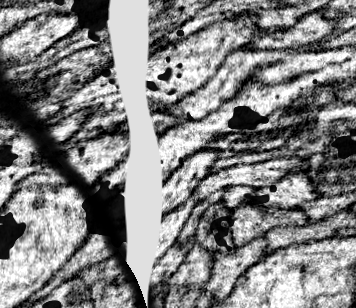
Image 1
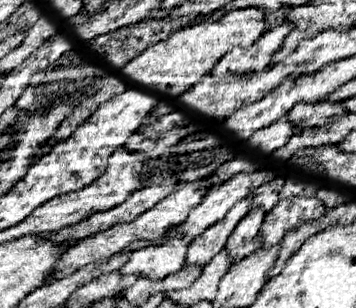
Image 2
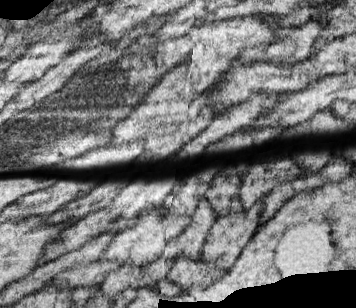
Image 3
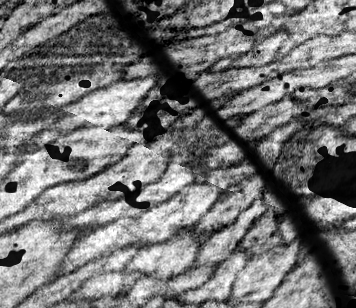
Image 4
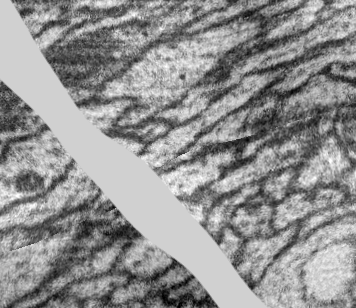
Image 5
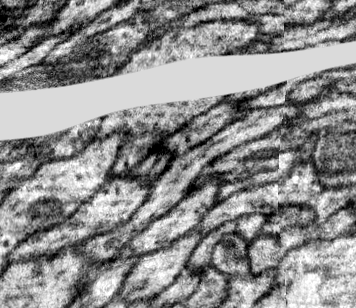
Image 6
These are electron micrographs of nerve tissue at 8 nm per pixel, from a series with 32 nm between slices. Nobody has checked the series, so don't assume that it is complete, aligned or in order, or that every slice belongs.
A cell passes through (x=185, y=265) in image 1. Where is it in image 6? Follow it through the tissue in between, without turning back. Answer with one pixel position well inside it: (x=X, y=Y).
(x=212, y=292)

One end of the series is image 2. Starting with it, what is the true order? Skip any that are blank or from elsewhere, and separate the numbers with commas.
2, 4, 3, 5, 6, 1

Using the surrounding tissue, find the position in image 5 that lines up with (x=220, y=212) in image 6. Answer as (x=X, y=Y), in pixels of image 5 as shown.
(x=246, y=169)

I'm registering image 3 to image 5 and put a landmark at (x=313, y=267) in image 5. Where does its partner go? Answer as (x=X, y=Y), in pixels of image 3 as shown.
(x=286, y=249)

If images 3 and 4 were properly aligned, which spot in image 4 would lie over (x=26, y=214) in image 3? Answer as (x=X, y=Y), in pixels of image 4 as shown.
(x=56, y=207)

